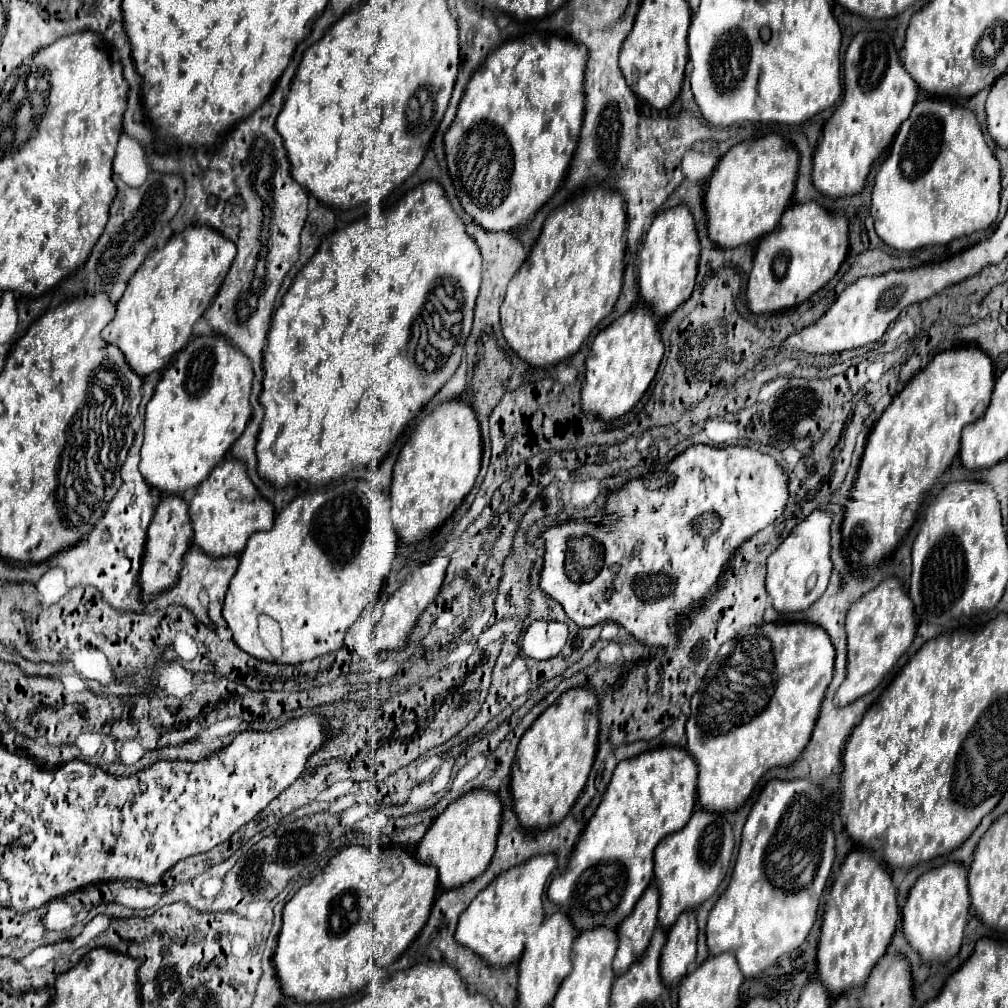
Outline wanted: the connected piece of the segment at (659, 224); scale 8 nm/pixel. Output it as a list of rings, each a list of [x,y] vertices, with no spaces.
[[[675,206],[655,216],[639,250],[639,294],[649,310],[661,320],[689,300],[699,264],[699,240],[687,206]]]

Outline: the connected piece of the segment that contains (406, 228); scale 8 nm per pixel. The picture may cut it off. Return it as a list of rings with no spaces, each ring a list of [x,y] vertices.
[[[425,182],[425,184],[409,190],[393,207],[383,210],[387,212],[353,222],[345,230],[337,230],[337,232],[329,234],[321,242],[317,254],[297,274],[293,286],[283,296],[283,302],[279,304],[279,308],[273,314],[271,332],[267,334],[267,346],[263,348],[265,350],[265,358],[263,358],[265,360],[265,380],[263,380],[263,392],[259,396],[259,402],[265,410],[265,416],[263,416],[259,438],[257,438],[257,460],[259,460],[257,468],[259,468],[259,476],[263,480],[271,482],[275,488],[287,488],[297,482],[307,482],[311,486],[323,486],[323,484],[329,484],[329,482],[341,478],[343,474],[347,474],[349,470],[353,470],[357,466],[368,465],[372,468],[379,468],[392,445],[405,434],[409,422],[437,394],[437,390],[453,376],[453,372],[459,364],[461,354],[459,354],[459,350],[455,350],[455,354],[449,356],[449,360],[443,364],[443,368],[439,368],[431,374],[425,372],[415,360],[411,360],[407,356],[409,336],[411,336],[409,328],[413,326],[413,316],[419,316],[421,308],[429,306],[429,310],[435,310],[437,314],[441,314],[441,320],[457,320],[461,324],[457,348],[463,346],[463,340],[469,336],[469,330],[473,324],[475,298],[477,298],[477,292],[481,286],[481,252],[477,252],[477,244],[473,244],[473,238],[465,232],[461,218],[451,208],[439,182]]]

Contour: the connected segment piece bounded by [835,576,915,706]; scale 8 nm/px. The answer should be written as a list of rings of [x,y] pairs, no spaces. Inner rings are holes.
[[[895,576],[885,578],[877,588],[863,594],[847,612],[847,676],[835,692],[835,704],[847,706],[871,692],[895,662],[909,650],[915,638],[913,602]]]

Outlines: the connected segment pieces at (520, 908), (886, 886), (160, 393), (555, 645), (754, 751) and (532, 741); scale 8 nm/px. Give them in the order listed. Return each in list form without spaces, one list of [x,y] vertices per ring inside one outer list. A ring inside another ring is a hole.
[[[539,854],[497,876],[461,914],[455,940],[489,966],[509,966],[519,960],[525,934],[543,922],[543,892],[555,868],[557,860],[553,854]]]
[[[853,850],[829,892],[817,946],[817,976],[829,994],[845,994],[849,988],[865,984],[871,968],[885,954],[899,918],[897,888],[889,870],[873,852]]]
[[[215,334],[195,336],[175,356],[171,366],[163,372],[153,398],[147,404],[145,440],[139,462],[139,470],[145,482],[157,488],[161,494],[171,494],[171,496],[183,496],[185,490],[197,488],[197,484],[201,484],[201,480],[205,480],[205,476],[209,476],[209,472],[213,472],[213,468],[227,458],[225,454],[245,430],[251,416],[251,404],[249,404],[251,380],[253,380],[251,360],[243,352],[231,348],[221,336]]]
[[[549,621],[549,624],[531,624],[521,638],[521,652],[527,658],[549,660],[566,644],[569,630],[566,624]]]
[[[805,622],[759,624],[721,646],[691,700],[691,714],[687,720],[687,750],[699,766],[697,798],[705,810],[739,810],[767,770],[789,766],[797,760],[805,744],[809,744],[821,700],[833,676],[833,660],[835,648],[827,632],[821,626]]]
[[[589,688],[565,692],[525,732],[511,768],[513,810],[525,830],[545,830],[559,824],[585,788],[597,752],[597,698]]]

